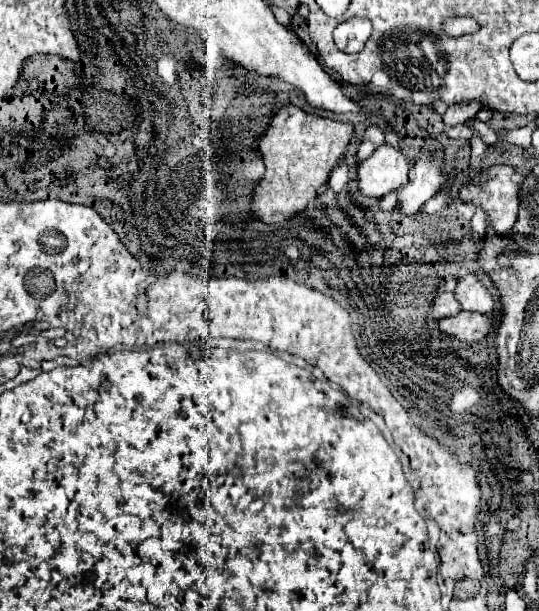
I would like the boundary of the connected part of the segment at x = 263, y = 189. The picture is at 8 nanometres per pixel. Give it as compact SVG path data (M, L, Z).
M295 104L281 106L259 144L267 170L255 188L251 212L263 222L283 222L291 218L291 214L305 210L307 204L317 196L321 184L327 182L335 162L347 150L351 136L353 124L349 122L309 114Z

